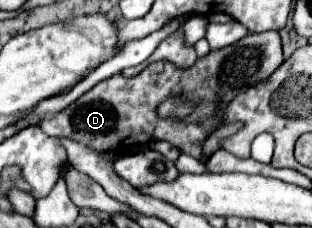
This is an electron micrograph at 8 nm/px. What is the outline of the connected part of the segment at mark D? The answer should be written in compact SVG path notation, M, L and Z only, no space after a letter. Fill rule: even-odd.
M275 31L249 33L239 43L227 45L219 51L211 51L187 69L175 67L171 61L155 61L149 63L135 77L125 79L123 75L113 75L97 83L67 109L55 113L49 119L43 119L39 127L51 137L79 139L79 143L85 143L97 151L115 151L117 147L137 147L143 143L165 139L181 153L201 159L207 133L221 121L217 103L227 105L237 93L245 91L251 85L257 85L259 81L265 81L283 61L281 37ZM169 93L183 95L191 101L201 99L203 103L183 121L163 119L159 123L157 105Z

